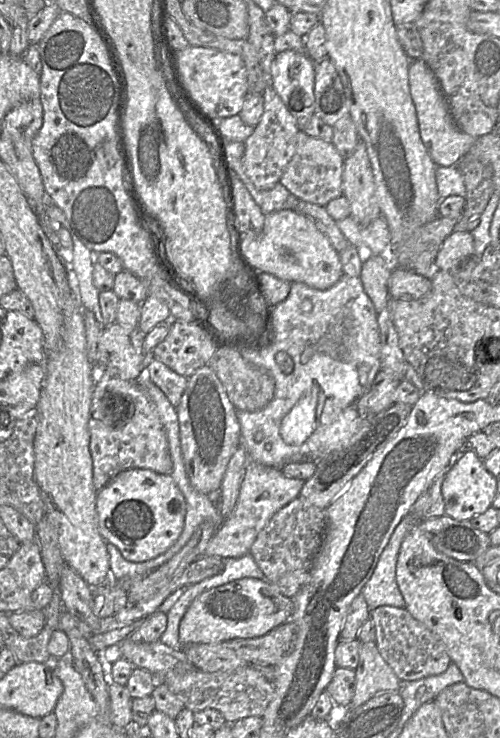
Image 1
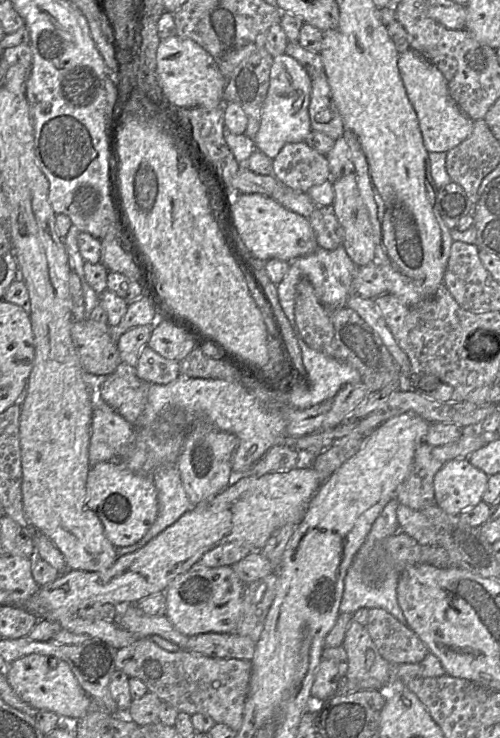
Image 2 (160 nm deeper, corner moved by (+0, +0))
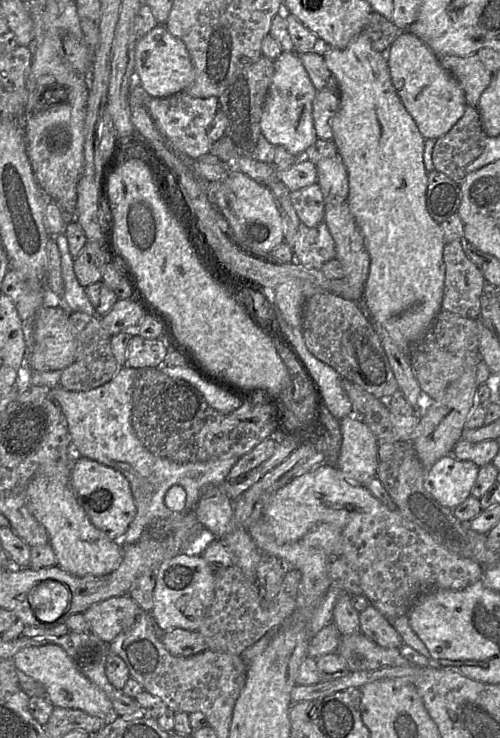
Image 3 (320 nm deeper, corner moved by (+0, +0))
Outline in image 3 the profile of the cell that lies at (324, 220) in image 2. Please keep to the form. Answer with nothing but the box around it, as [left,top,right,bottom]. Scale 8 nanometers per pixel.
[290,183,325,227]

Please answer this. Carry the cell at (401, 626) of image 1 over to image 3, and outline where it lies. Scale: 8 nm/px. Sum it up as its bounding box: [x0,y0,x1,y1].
[359,604,404,649]

